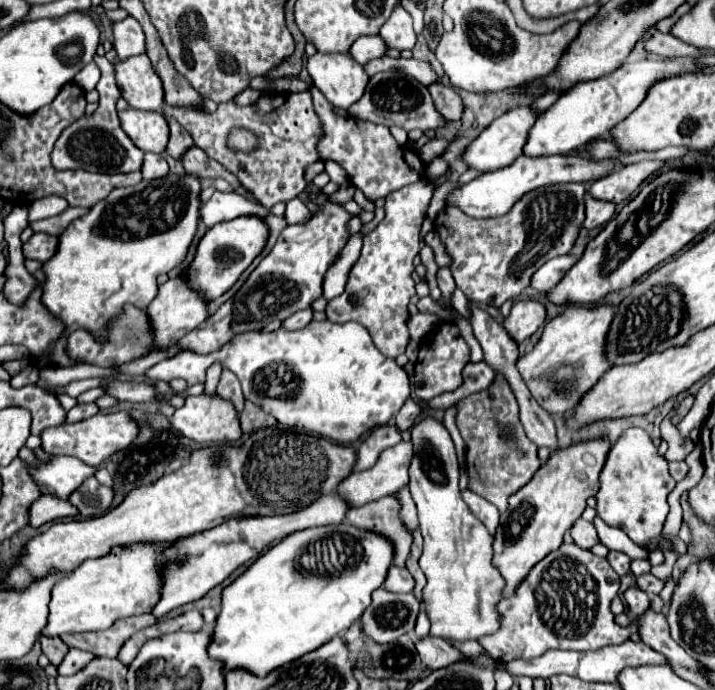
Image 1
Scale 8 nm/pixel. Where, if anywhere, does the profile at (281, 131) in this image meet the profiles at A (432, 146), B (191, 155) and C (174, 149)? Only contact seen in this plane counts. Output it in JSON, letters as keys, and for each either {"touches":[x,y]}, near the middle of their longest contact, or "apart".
{"A":"apart","B":{"touches":[218,162]},"C":{"touches":[182,126]}}

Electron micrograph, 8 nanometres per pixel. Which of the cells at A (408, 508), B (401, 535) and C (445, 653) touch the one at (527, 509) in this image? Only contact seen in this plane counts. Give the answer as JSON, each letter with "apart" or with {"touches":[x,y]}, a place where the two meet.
{"A":"apart","B":"apart","C":"apart"}

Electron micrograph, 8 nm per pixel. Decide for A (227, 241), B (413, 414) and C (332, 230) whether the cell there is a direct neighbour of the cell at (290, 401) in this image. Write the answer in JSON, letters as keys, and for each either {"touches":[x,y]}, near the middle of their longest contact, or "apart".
{"A":"apart","B":{"touches":[399,409]},"C":{"touches":[218,348]}}

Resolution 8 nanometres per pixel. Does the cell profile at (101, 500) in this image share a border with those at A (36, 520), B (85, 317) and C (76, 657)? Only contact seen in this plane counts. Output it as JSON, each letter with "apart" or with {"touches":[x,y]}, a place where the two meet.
{"A":{"touches":[74,507]},"B":"apart","C":"apart"}

